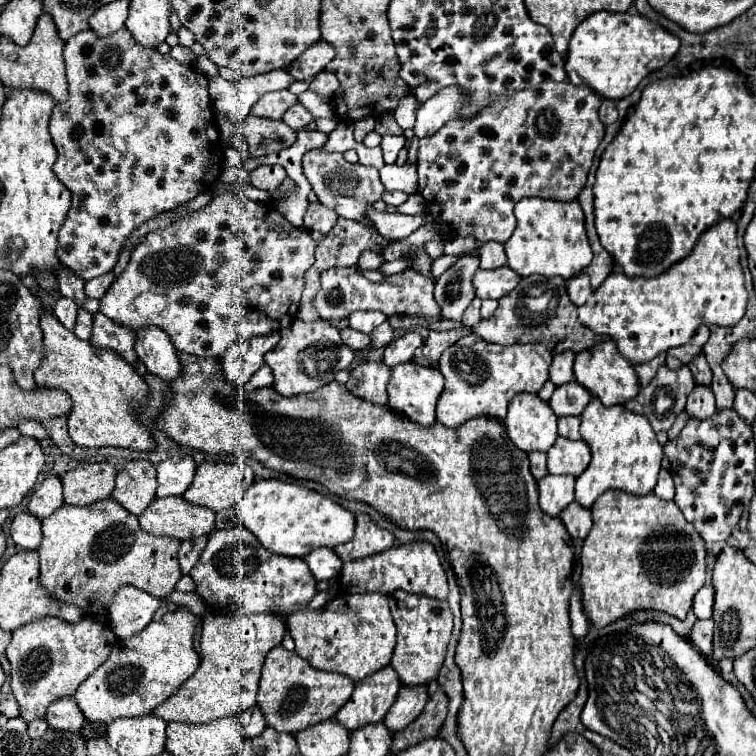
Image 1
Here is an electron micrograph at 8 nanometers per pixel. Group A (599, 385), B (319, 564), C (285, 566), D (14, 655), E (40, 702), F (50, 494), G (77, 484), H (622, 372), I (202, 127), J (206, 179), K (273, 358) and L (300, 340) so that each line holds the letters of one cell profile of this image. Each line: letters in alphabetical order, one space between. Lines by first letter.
A H
B
C
D E
F
G
I J
K L

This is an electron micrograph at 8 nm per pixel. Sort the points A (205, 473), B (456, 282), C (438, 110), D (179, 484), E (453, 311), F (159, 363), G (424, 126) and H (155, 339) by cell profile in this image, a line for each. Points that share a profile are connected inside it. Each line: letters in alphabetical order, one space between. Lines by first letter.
A
B E
C G
D
F H

